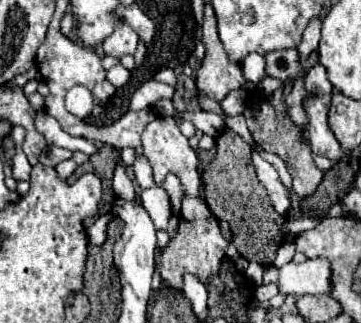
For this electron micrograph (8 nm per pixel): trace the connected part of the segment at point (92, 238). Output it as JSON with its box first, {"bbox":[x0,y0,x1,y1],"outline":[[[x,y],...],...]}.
{"bbox":[88,213,112,245],"outline":[[[104,213],[104,215],[98,215],[98,219],[94,221],[94,225],[88,229],[88,241],[92,245],[104,245],[106,237],[108,237],[108,223],[112,221],[112,215],[110,213]]]}

